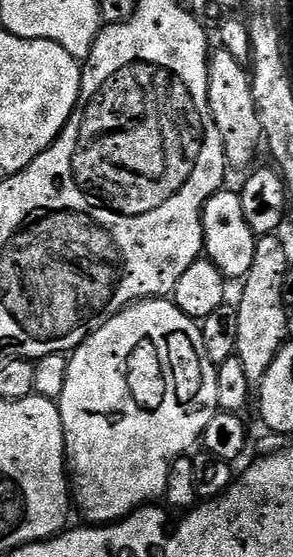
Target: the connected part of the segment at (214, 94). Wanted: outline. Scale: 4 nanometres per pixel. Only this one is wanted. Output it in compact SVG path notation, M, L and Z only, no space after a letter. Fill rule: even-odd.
M215 48L209 54L206 66L206 100L208 117L214 120L214 129L218 132L224 156L231 166L246 165L254 157L254 148L260 145L256 109L253 107L250 91L251 76L244 68L243 62L232 59L228 50Z

